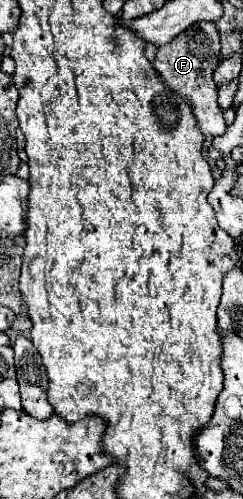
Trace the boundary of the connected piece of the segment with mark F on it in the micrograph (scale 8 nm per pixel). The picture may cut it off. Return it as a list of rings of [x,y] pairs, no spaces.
[[[202,20],[202,22],[196,22],[196,24],[188,26],[184,32],[180,32],[168,46],[162,46],[156,52],[156,60],[154,60],[154,68],[160,74],[160,78],[172,90],[176,90],[176,94],[180,94],[188,102],[188,106],[192,108],[196,124],[198,124],[198,128],[200,128],[200,132],[204,136],[220,136],[220,134],[226,132],[226,120],[222,116],[222,108],[218,106],[218,86],[216,86],[214,78],[212,78],[212,72],[218,66],[218,60],[216,60],[218,52],[220,52],[220,36],[216,32],[216,26],[214,26],[214,22],[204,22]]]

